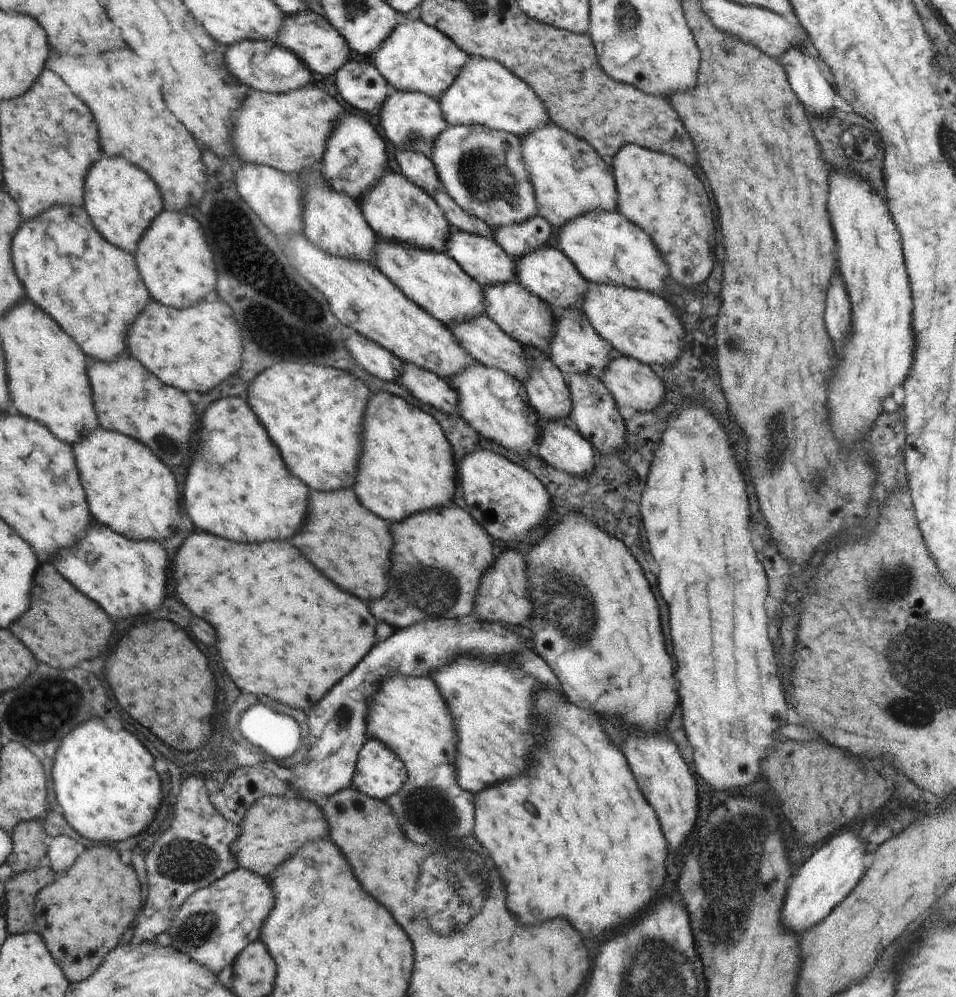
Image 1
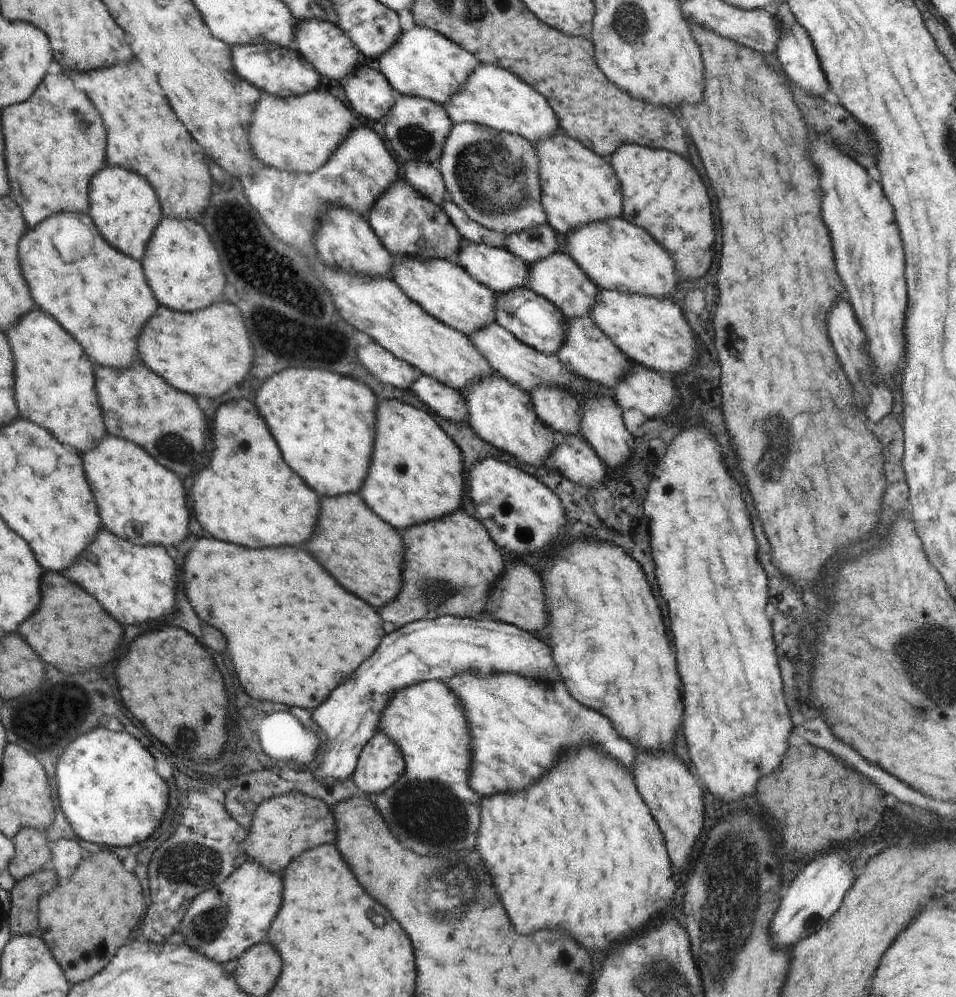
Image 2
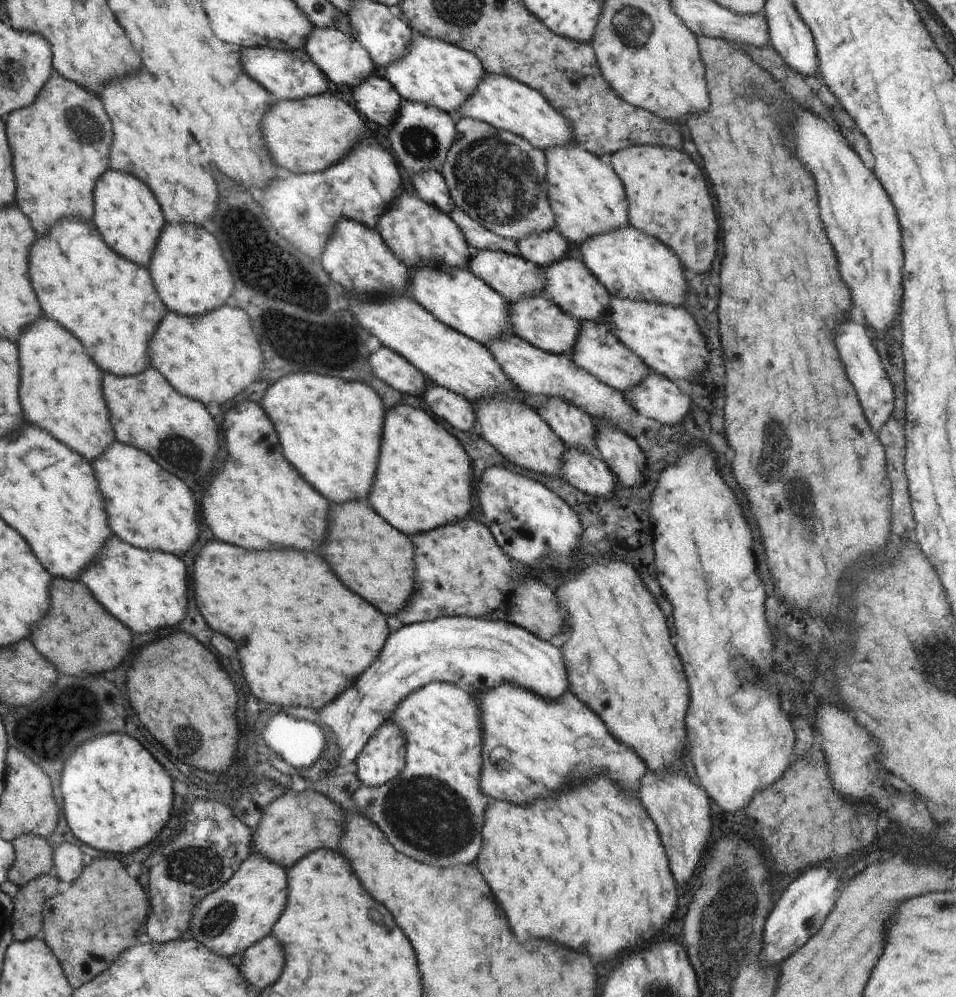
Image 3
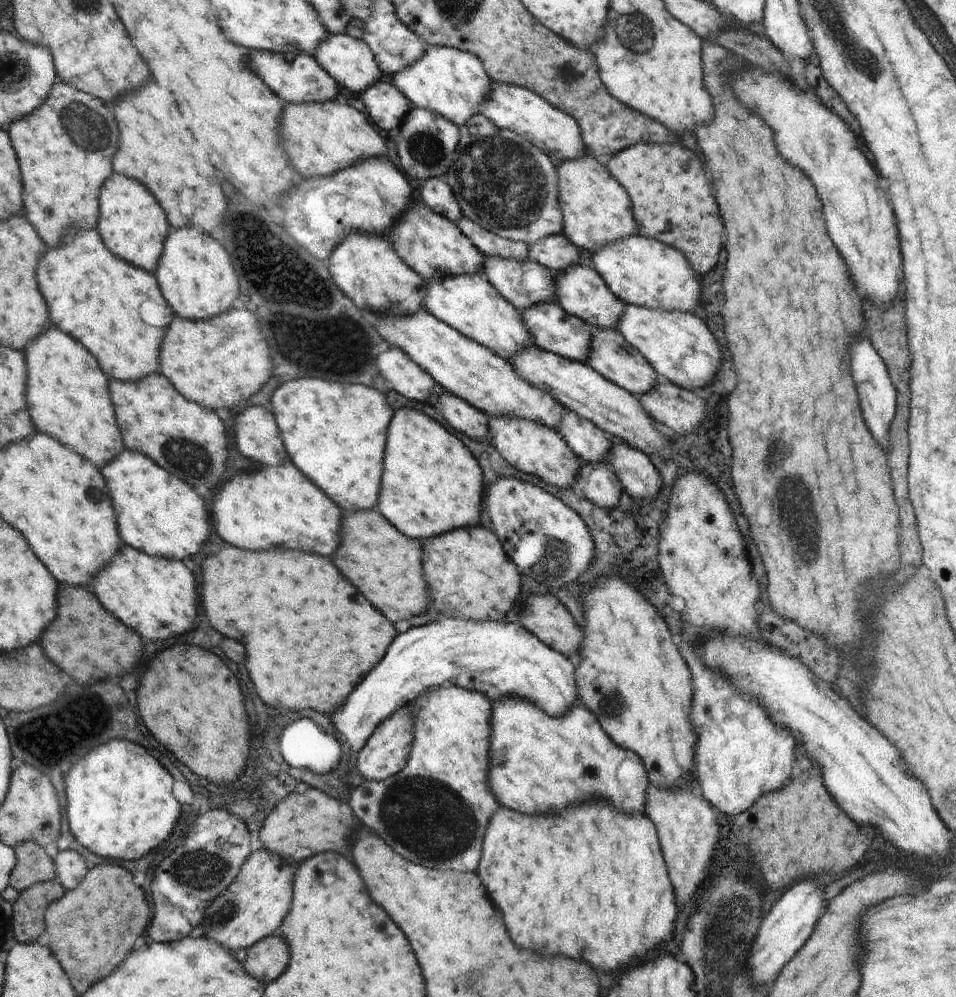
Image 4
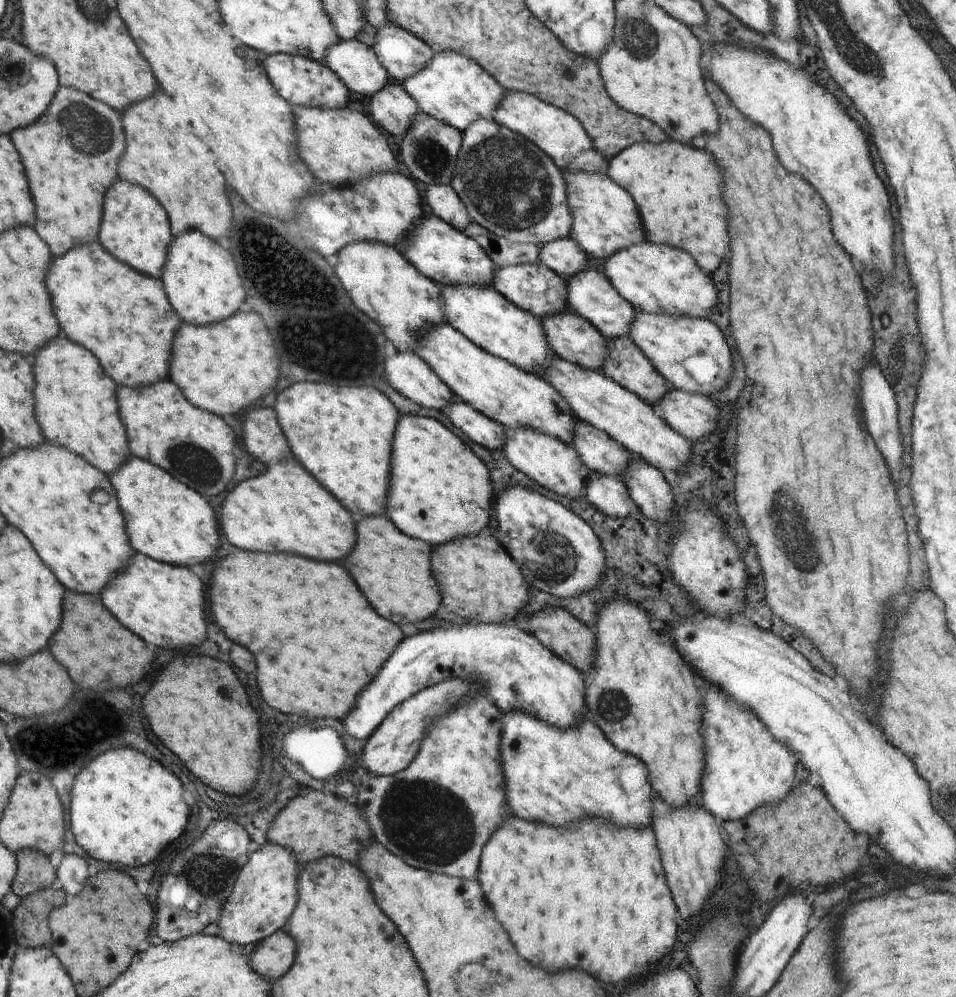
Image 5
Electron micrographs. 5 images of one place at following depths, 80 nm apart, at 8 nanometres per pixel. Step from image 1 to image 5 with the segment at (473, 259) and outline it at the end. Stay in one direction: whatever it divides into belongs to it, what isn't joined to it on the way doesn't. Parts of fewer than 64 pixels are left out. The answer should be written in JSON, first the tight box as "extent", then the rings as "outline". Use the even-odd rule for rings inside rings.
{"extent":[492,263,570,317],"outline":[[[542,263],[519,264],[497,268],[492,286],[508,300],[511,300],[518,308],[533,314],[535,317],[551,317],[560,315],[562,311],[570,311],[568,306],[567,280],[546,268]]]}

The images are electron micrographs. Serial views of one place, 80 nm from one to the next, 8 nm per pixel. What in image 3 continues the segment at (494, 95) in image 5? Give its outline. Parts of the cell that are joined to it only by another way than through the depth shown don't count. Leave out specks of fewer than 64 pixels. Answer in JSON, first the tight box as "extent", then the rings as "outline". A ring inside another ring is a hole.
{"extent":[381,34,484,122],"outline":[[[415,34],[412,46],[408,48],[408,54],[402,60],[386,66],[381,74],[401,98],[411,102],[432,104],[440,108],[442,112],[448,112],[450,117],[458,122],[462,104],[476,92],[476,86],[480,84],[484,72],[482,62],[472,52],[434,36]]]}

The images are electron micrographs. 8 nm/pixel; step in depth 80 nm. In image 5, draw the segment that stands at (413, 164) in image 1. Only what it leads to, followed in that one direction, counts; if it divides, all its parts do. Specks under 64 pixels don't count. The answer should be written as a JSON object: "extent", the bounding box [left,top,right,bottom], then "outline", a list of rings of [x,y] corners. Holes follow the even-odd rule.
{"extent":[427,185,470,232],"outline":[[[428,185],[427,203],[440,220],[462,232],[470,223],[467,208],[450,185]]]}

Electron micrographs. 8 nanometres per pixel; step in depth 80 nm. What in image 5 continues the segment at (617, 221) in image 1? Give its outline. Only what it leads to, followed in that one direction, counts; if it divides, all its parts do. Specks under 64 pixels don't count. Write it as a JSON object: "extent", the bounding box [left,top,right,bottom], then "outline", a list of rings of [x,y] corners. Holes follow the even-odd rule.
{"extent":[603,242,718,319],"outline":[[[650,242],[632,245],[606,259],[603,273],[636,310],[647,313],[708,319],[718,304],[712,278],[698,268],[690,254],[670,245]]]}

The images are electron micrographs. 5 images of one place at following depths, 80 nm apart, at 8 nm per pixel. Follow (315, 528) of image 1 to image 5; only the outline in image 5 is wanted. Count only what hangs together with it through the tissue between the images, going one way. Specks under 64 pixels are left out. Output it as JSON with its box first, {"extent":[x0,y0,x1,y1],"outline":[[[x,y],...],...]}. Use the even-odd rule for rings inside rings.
{"extent":[344,515,441,625],"outline":[[[384,515],[357,519],[355,530],[357,541],[348,560],[344,560],[344,566],[372,608],[382,618],[397,625],[416,624],[430,619],[441,605],[439,584],[431,569],[430,545],[400,532]]]}

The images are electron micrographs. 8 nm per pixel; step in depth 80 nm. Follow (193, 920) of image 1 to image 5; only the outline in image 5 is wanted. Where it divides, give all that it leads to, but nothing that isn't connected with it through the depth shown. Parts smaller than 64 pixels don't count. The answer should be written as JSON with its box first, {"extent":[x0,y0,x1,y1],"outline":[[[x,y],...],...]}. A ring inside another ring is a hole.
{"extent":[218,844,300,947],"outline":[[[265,844],[247,858],[234,883],[231,895],[221,910],[218,936],[229,943],[244,947],[256,944],[283,929],[298,902],[298,883],[300,868],[295,854],[286,847]]]}

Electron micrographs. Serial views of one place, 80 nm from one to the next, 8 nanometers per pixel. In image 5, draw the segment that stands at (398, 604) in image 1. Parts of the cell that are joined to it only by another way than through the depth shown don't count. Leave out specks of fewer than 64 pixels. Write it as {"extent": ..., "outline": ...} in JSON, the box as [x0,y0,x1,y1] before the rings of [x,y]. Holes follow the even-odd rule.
{"extent":[414,531,529,633],"outline":[[[483,531],[475,537],[464,537],[432,547],[431,563],[433,577],[437,580],[441,592],[441,605],[430,619],[414,624],[420,633],[454,624],[466,624],[466,622],[476,624],[496,623],[499,625],[516,622],[520,610],[528,602],[529,585],[522,576],[520,564],[511,558],[494,537],[494,533],[490,531]]]}

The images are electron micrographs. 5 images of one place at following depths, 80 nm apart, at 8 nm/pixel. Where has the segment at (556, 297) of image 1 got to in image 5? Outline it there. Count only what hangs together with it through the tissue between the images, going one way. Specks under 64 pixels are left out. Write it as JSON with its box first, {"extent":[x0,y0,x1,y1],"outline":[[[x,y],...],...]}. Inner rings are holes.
{"extent":[566,268,637,339],"outline":[[[586,268],[566,280],[570,310],[589,320],[605,338],[615,339],[629,336],[637,313],[636,308],[614,288],[603,272]]]}

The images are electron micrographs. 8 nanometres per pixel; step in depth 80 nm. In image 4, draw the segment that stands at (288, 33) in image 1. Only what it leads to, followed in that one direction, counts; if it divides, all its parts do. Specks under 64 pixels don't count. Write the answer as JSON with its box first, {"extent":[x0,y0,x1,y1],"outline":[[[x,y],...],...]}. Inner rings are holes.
{"extent":[313,34,385,94],"outline":[[[331,34],[326,36],[326,40],[322,40],[318,46],[316,46],[316,52],[313,57],[320,68],[324,68],[325,72],[328,72],[329,76],[339,85],[346,87],[352,92],[361,94],[372,84],[376,84],[376,80],[379,80],[385,75],[380,71],[374,60],[373,53],[370,48],[361,40],[356,40],[346,34]]]}

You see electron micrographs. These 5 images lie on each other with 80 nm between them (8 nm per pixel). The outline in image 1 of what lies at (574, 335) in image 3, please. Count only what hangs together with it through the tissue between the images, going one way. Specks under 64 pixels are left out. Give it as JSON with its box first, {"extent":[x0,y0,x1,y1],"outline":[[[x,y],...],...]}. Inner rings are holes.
{"extent":[482,280,554,356],"outline":[[[515,280],[484,287],[482,296],[484,296],[484,315],[502,332],[518,340],[525,348],[538,348],[540,352],[549,356],[548,348],[554,338],[554,319],[551,316],[552,308],[546,302],[531,294]]]}

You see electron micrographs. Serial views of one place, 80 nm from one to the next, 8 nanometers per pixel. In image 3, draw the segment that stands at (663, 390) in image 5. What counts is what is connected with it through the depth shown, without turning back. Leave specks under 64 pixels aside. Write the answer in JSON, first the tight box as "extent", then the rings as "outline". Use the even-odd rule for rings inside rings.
{"extent":[568,320,650,393],"outline":[[[603,320],[596,321],[580,321],[580,334],[574,346],[574,352],[568,354],[570,360],[574,362],[577,368],[582,368],[584,372],[596,376],[597,380],[604,382],[607,386],[620,393],[638,386],[644,382],[644,378],[648,376],[650,369],[646,367],[644,362],[638,360],[638,356],[634,352],[630,352],[630,348],[626,348],[603,323]]]}

